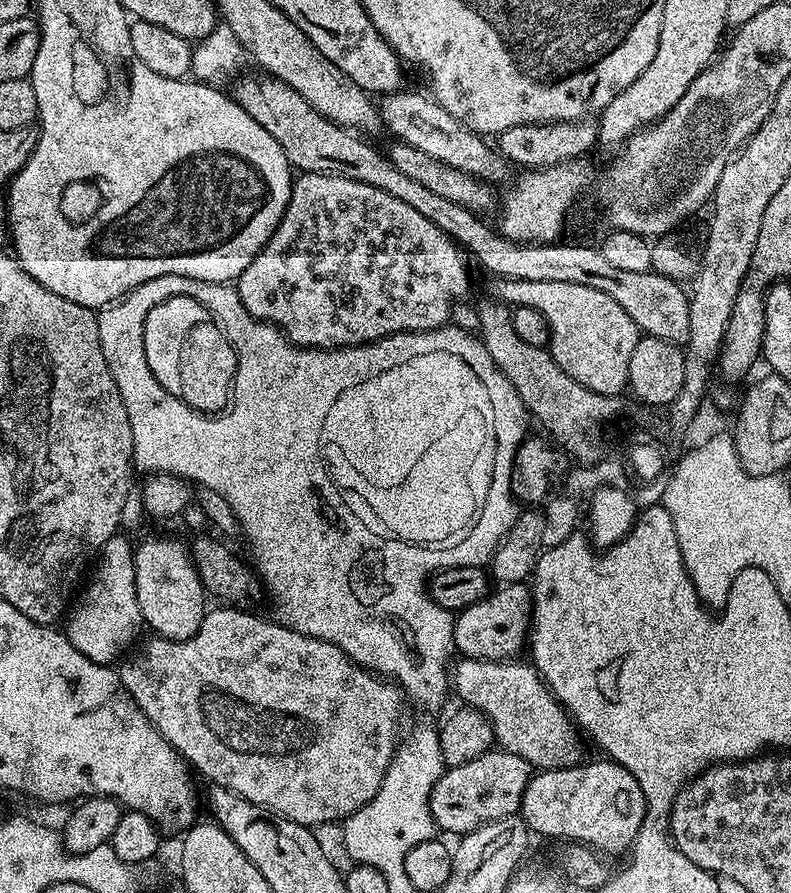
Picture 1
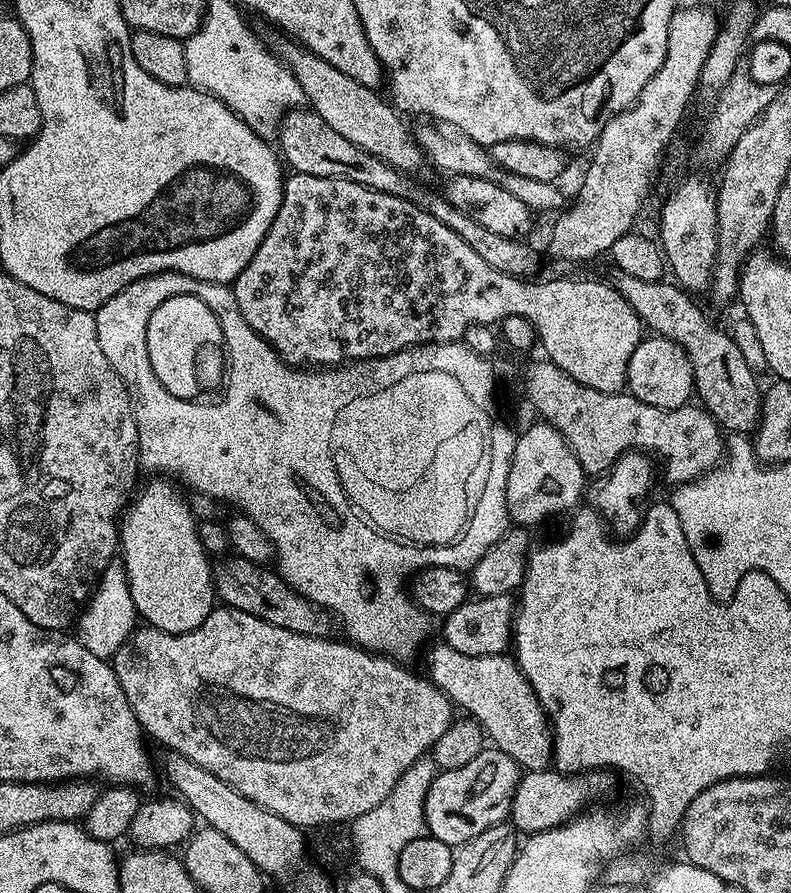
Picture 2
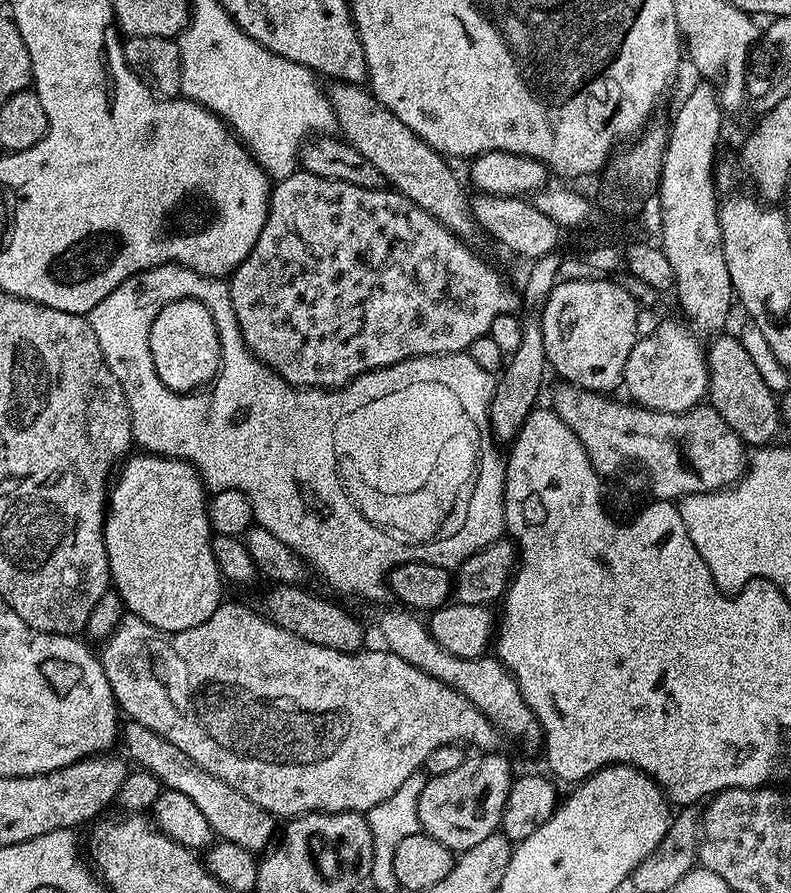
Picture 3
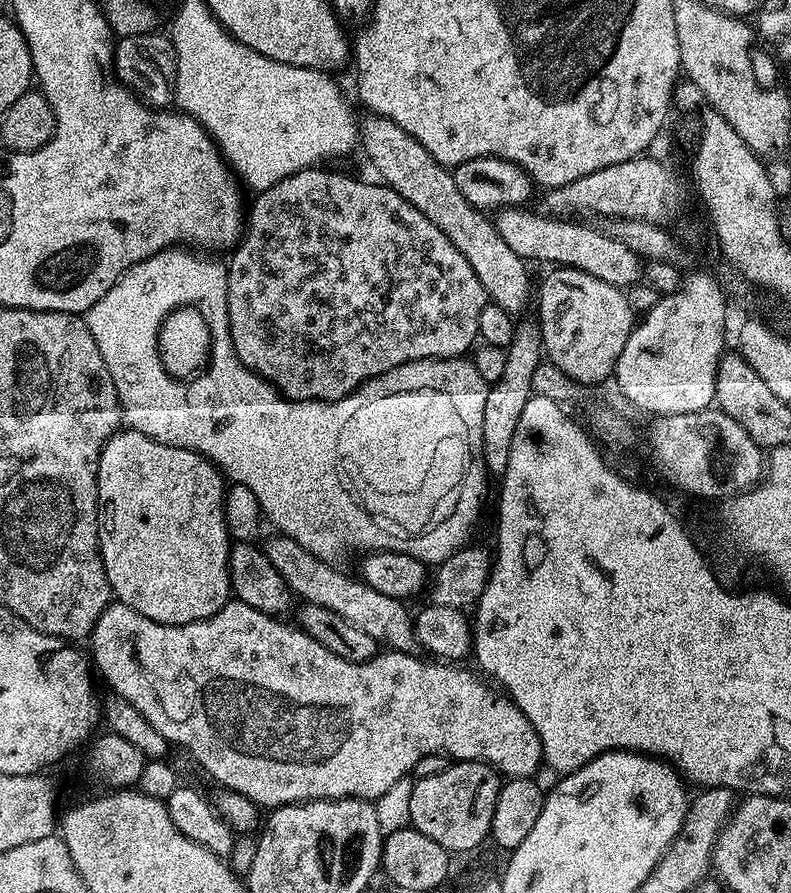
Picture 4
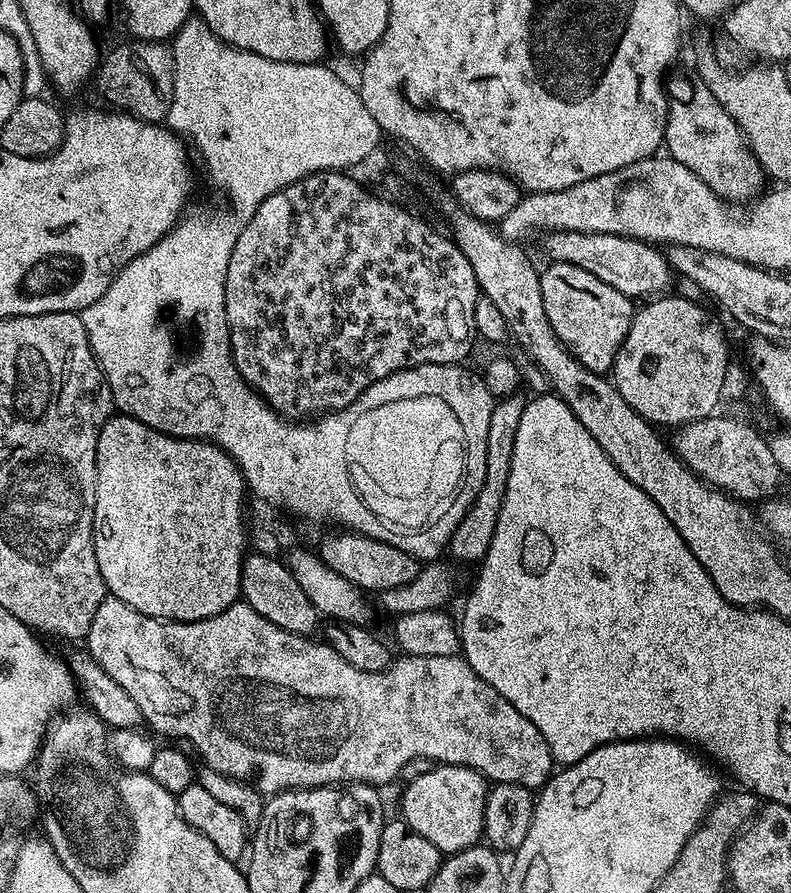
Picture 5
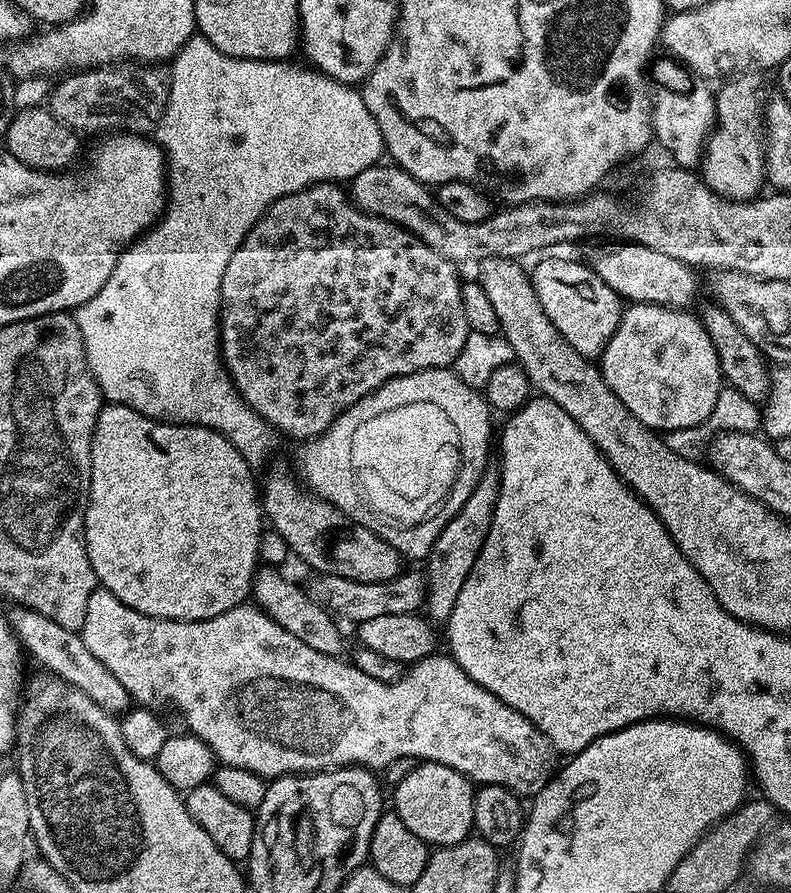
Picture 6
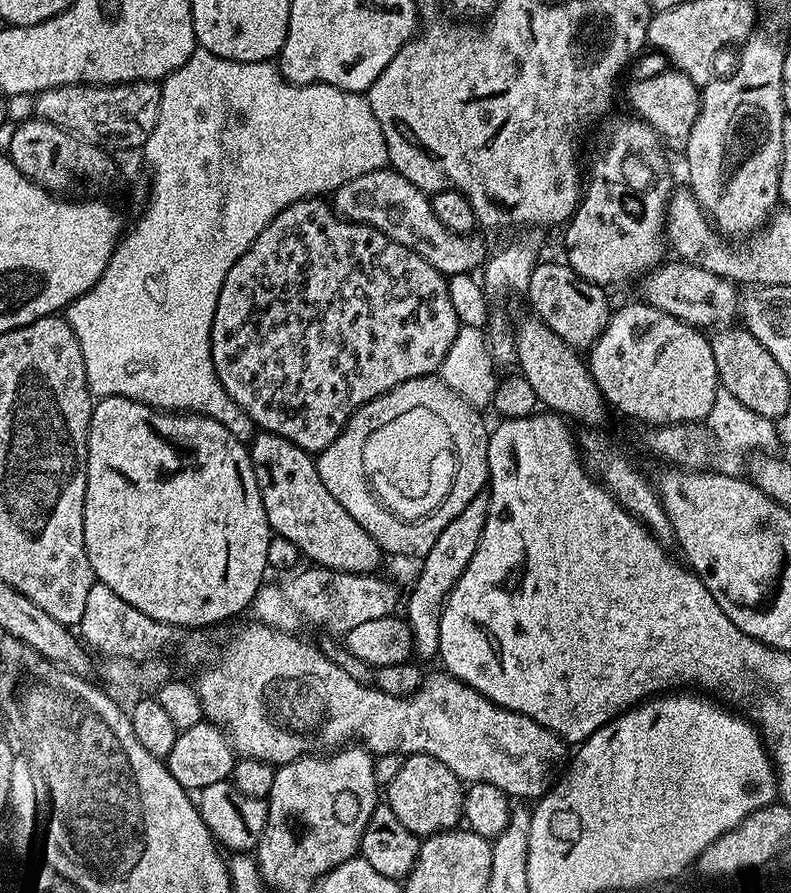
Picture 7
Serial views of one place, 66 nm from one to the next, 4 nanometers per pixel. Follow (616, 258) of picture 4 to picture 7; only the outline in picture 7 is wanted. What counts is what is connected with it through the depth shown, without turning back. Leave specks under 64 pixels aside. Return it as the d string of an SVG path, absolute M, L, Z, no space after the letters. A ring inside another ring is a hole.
M664 262L653 267L643 277L643 280L645 279L643 303L701 330L720 330L731 325L735 321L732 320L735 316L737 319L741 297L738 292L736 296L738 288L733 281L718 274L710 274L710 270L702 270L697 264L668 263Z

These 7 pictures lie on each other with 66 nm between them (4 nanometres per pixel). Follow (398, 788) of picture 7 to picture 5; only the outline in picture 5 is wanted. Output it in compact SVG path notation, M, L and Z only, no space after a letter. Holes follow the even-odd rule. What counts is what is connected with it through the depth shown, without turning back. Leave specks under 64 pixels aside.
M437 763L426 774L403 785L399 815L422 838L434 842L441 854L461 852L481 843L484 835L484 815L490 781L478 770L461 764Z

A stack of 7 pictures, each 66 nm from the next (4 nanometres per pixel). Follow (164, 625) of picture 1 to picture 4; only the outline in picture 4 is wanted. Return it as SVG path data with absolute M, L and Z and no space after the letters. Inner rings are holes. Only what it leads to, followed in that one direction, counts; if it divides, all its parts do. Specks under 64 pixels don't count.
M125 427L106 442L98 464L96 509L104 573L119 603L163 624L189 624L218 614L233 595L228 553L233 541L224 517L226 477L194 450L166 446Z

